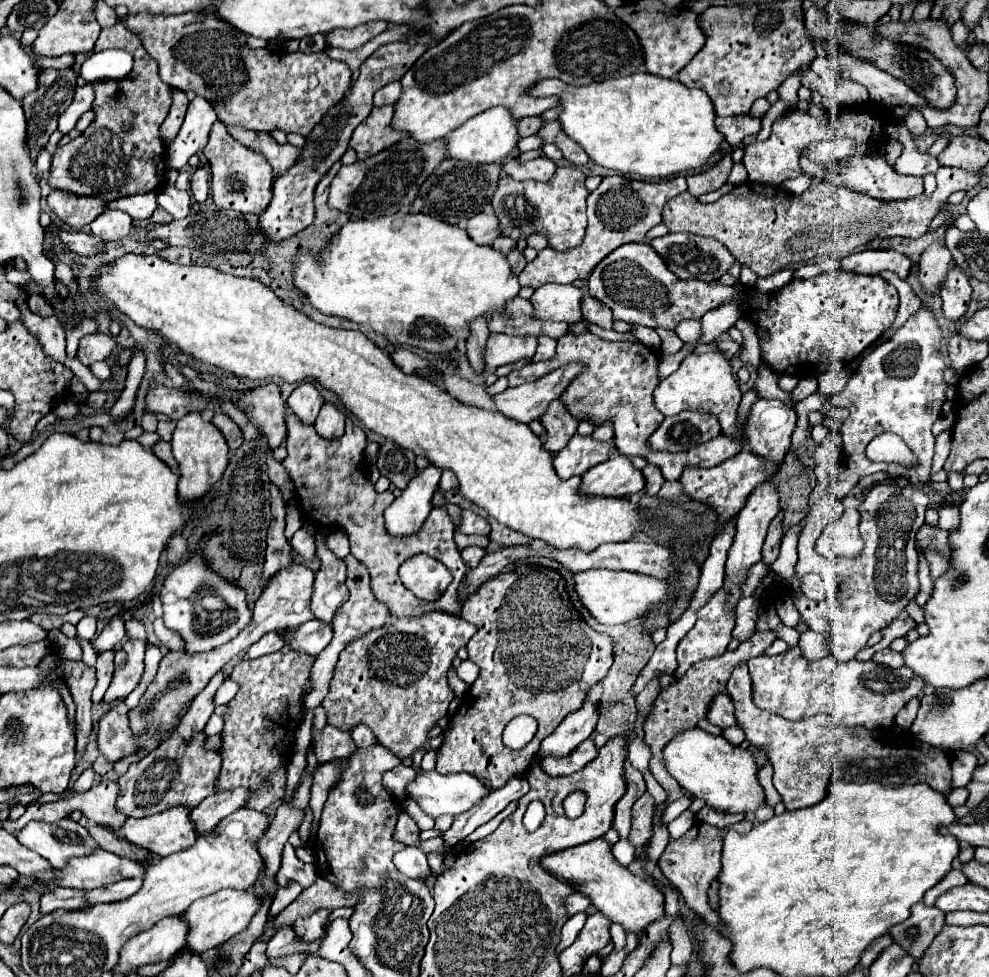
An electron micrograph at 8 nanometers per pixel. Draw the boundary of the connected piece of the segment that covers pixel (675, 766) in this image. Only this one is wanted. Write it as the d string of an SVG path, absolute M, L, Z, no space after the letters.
M699 727L677 733L663 749L663 763L669 775L685 791L703 799L713 809L727 813L753 813L765 801L751 751L735 747L723 737L709 735Z

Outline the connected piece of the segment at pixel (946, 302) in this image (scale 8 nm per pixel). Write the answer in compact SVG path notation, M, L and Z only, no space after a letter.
M951 269L945 275L943 287L941 287L941 299L943 299L943 315L949 321L955 321L955 323L961 321L971 301L971 285L969 285L969 279L959 269Z

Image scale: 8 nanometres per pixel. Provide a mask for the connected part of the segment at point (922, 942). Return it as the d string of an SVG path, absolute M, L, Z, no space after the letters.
M919 901L913 905L909 919L901 925L893 925L893 929L889 929L889 935L893 943L901 945L911 957L919 959L921 953L933 943L933 937L943 929L943 925L945 913Z

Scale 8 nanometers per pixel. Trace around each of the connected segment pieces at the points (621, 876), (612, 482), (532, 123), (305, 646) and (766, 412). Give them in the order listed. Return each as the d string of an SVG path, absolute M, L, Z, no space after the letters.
M603 837L597 841L587 841L585 845L575 845L573 849L565 849L561 853L549 853L549 857L541 861L541 867L549 873L555 873L557 879L569 881L573 889L589 897L603 915L623 925L625 931L641 933L643 927L665 915L663 893L655 885L633 875L627 867L617 863L617 859L611 855L611 845Z
M613 453L607 461L591 467L581 477L579 493L587 497L627 497L645 487L645 479L639 469L631 465L631 459Z
M523 117L517 121L517 133L521 133L521 137L529 137L533 133L537 133L541 129L543 121L541 117Z
M313 619L309 623L297 627L295 631L285 633L283 639L287 643L291 643L293 649L299 649L299 651L309 653L309 655L319 655L333 639L333 627L325 625L323 621Z
M759 399L745 421L745 449L761 455L761 459L781 465L789 445L797 417L791 405L779 399Z

